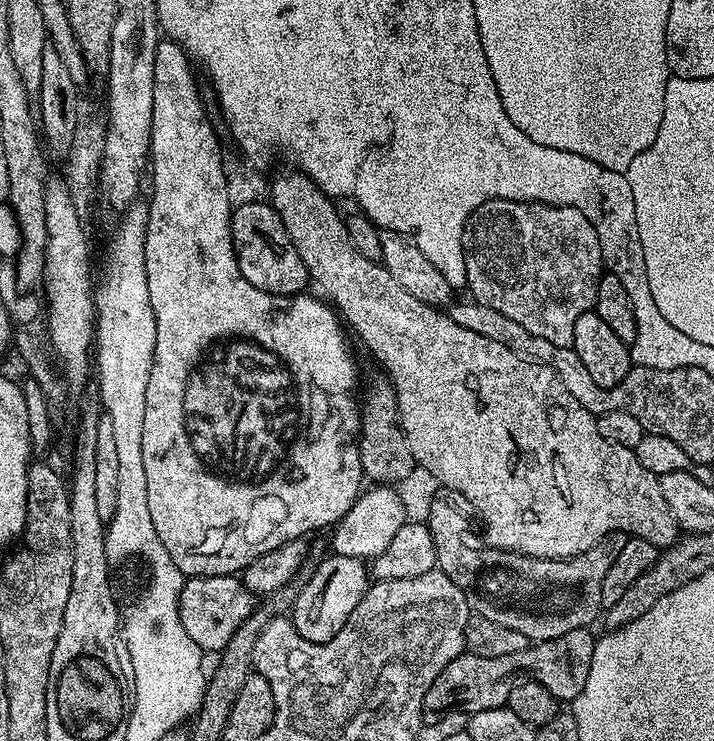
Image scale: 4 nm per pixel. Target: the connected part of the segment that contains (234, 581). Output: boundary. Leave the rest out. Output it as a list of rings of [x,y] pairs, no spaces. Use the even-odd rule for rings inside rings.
[[[239,575],[193,576],[185,579],[182,586],[178,614],[182,618],[182,630],[194,638],[201,653],[219,654],[230,642],[230,638],[234,637],[234,632],[250,618],[257,604],[257,597]]]

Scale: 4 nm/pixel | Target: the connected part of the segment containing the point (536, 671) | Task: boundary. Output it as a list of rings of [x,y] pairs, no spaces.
[[[588,628],[570,630],[570,634],[558,634],[558,638],[529,643],[522,654],[506,654],[506,658],[482,658],[467,650],[461,652],[450,666],[446,666],[446,670],[442,670],[442,674],[438,674],[438,678],[434,678],[434,686],[426,690],[425,717],[437,718],[450,711],[471,714],[478,710],[505,707],[513,678],[536,680],[546,686],[558,702],[580,699],[582,686],[586,686],[590,678],[590,662],[596,660],[597,637],[590,633]]]

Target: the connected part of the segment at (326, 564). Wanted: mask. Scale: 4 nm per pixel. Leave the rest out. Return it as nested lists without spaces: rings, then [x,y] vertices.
[[[328,554],[328,557],[312,572],[312,577],[303,582],[297,594],[296,603],[292,605],[290,619],[298,634],[315,644],[330,642],[346,626],[354,606],[362,602],[370,583],[370,568],[358,558],[346,558]]]

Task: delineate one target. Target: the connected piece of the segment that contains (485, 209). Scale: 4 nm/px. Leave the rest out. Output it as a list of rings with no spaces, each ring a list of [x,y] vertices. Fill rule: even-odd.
[[[488,200],[482,206],[478,206],[468,217],[468,223],[464,225],[464,257],[466,258],[466,278],[468,279],[467,291],[472,291],[471,299],[478,304],[485,304],[498,314],[506,314],[506,318],[514,318],[518,326],[526,326],[530,334],[538,334],[538,338],[546,338],[546,342],[554,342],[554,346],[571,348],[574,342],[574,322],[584,312],[590,312],[596,306],[596,291],[598,282],[604,268],[604,259],[600,249],[600,239],[594,230],[594,226],[582,214],[573,208],[553,208],[551,204],[529,204],[519,200]]]

